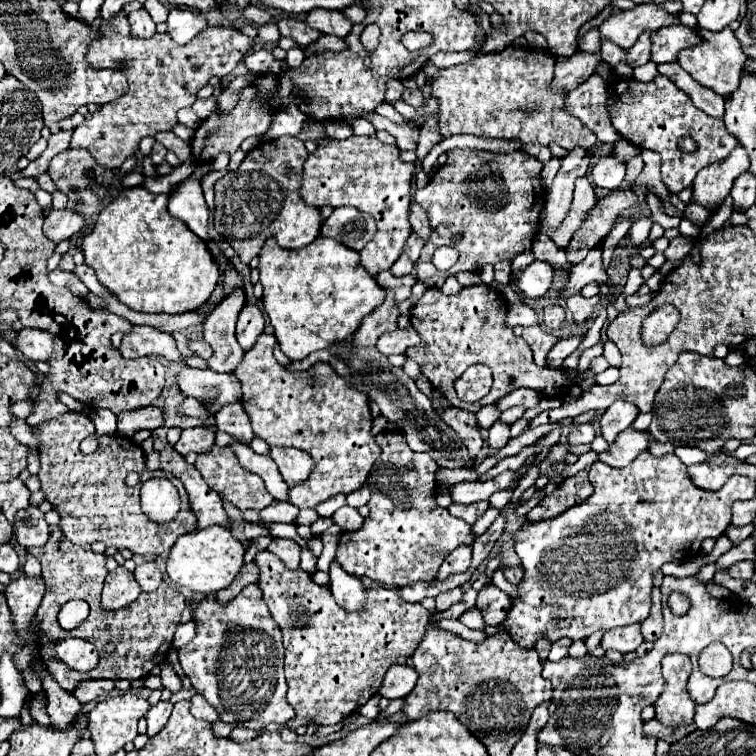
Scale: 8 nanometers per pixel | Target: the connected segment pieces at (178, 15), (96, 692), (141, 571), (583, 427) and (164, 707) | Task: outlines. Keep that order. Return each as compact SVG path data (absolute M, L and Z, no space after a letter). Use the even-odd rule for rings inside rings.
M173 8L167 18L167 32L177 44L191 42L201 30L207 28L207 20L195 10Z
M83 680L75 688L75 698L85 704L85 702L91 702L95 698L107 696L113 688L115 688L113 680Z
M145 562L145 564L137 566L133 574L135 574L135 580L139 582L139 586L141 586L143 592L157 590L159 584L161 584L161 580L163 580L163 574L161 574L161 570L157 568L155 562Z
M579 424L579 426L575 426L575 428L569 432L567 442L569 442L571 446L575 446L575 444L591 444L593 438L595 438L595 428L593 428L593 424Z
M161 700L157 702L155 706L151 706L151 710L147 712L147 734L149 736L155 736L169 720L171 716L171 710L173 710L173 704L167 702L167 700Z

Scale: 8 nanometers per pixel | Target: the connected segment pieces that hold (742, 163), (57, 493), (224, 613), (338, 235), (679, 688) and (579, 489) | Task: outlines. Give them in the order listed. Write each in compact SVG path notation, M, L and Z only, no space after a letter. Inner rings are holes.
M741 146L735 148L735 152L727 156L727 160L703 168L703 172L699 172L699 176L693 182L693 202L715 212L729 194L735 178L747 172L747 168L749 156Z
M67 412L65 416L43 422L39 428L33 430L41 442L41 490L53 504L53 508L61 514L61 530L67 540L77 546L103 542L105 546L127 548L133 554L161 554L167 552L181 534L193 532L197 528L195 512L191 512L189 496L183 488L183 482L171 474L167 474L167 478L173 480L181 494L181 510L177 518L169 524L155 524L147 516L143 516L139 506L139 488L141 482L157 474L147 470L141 446L123 436L99 436L97 450L85 456L81 454L79 444L91 434L91 430L95 430L93 422L81 412ZM131 472L137 472L141 476L135 486L129 486L125 482Z
M257 584L245 586L223 608L214 598L205 597L195 610L193 620L197 624L197 636L179 648L179 662L191 678L193 688L217 710L223 722L259 730L269 722L283 724L295 716L285 700L283 634L271 618ZM245 678L247 688L241 688Z
M335 208L321 226L321 236L335 238L351 250L361 250L375 232L377 228L373 216L355 208Z
M667 654L663 658L665 688L655 702L655 720L665 726L687 726L693 722L695 704L687 696L687 678L691 674L691 660L683 654Z
M587 470L577 472L575 476L567 478L555 492L547 494L527 516L525 522L539 522L539 520L551 520L563 512L567 512L571 506L581 504L593 494L593 486L587 478Z

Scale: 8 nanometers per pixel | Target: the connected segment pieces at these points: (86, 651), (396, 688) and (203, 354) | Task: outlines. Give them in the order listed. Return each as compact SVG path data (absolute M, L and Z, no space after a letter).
M81 638L59 640L57 646L55 646L55 654L69 668L75 668L75 670L81 670L81 672L95 668L97 662L99 662L99 654L97 654L95 646Z
M393 664L387 674L385 680L379 688L379 694L383 698L405 698L417 684L417 672L411 666L403 666L403 664Z
M193 340L193 342L189 342L189 348L199 356L199 358L211 358L211 354L213 354L213 350L211 350L211 346L207 344L207 342L197 342L197 340Z

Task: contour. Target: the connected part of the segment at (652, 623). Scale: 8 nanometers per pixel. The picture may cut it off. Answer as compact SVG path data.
M653 588L653 606L651 606L651 612L647 616L647 620L639 622L639 628L641 628L641 634L645 638L645 642L655 642L661 632L663 632L663 616L661 616L661 592L659 588Z

